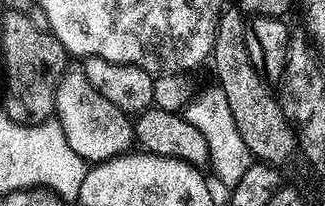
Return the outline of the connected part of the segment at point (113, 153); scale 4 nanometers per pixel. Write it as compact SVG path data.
M70 68L61 77L55 95L55 119L63 127L63 135L67 135L67 143L71 143L71 151L75 151L86 163L110 161L111 158L120 157L122 153L130 152L134 148L135 138L130 114L124 113L119 107L115 107L115 103L103 99L103 95L99 95L99 91L95 91L91 79L87 79L84 68Z

